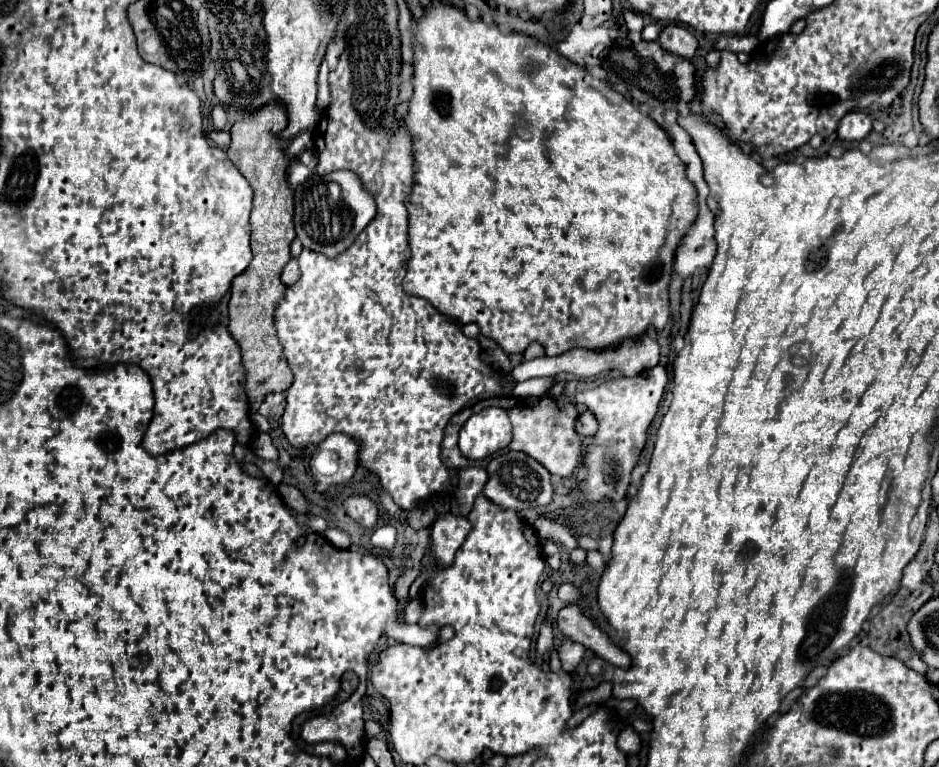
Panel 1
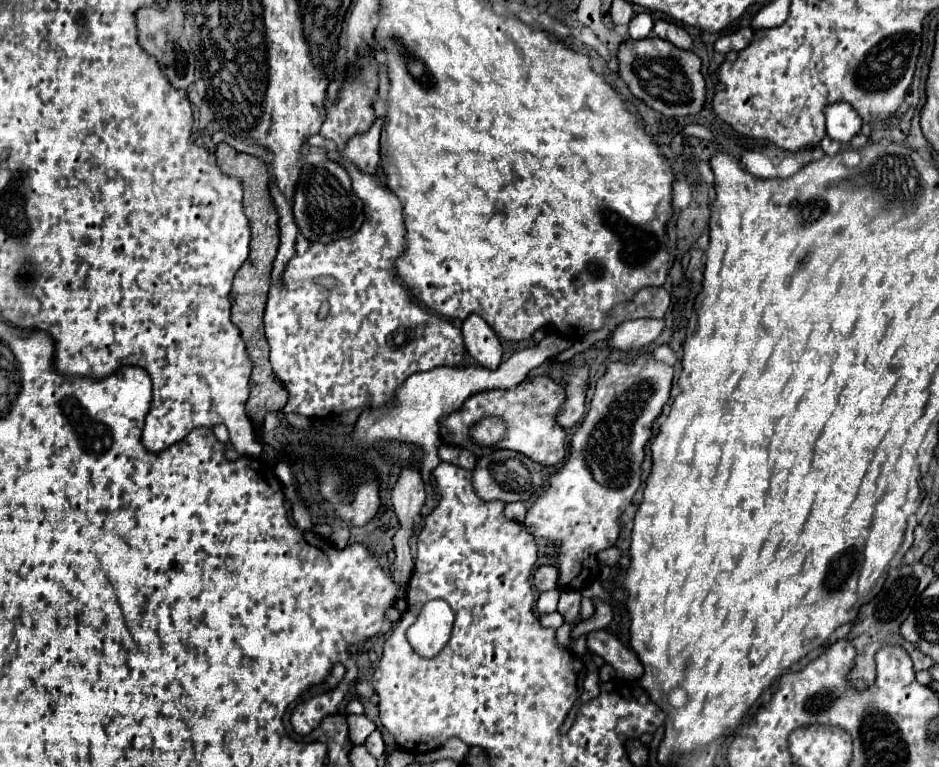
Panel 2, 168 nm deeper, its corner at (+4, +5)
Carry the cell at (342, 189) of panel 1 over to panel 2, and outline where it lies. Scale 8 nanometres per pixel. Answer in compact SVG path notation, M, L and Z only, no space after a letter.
M322 161L318 165L302 167L294 193L294 219L300 233L310 243L332 243L352 237L360 229L364 213L360 197L356 197L356 193L352 191L346 169L334 161Z

